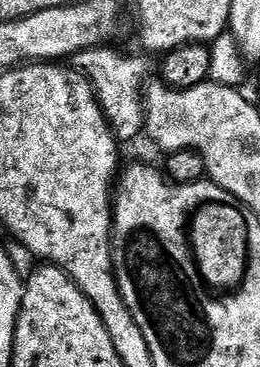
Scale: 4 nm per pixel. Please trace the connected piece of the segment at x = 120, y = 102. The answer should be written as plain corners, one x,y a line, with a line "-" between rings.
111,45
76,51
73,56
73,67
91,83
95,100
107,116
111,130
120,140
131,139
141,131
141,86
144,84
143,74
146,73
147,67
137,56
114,51
109,46

